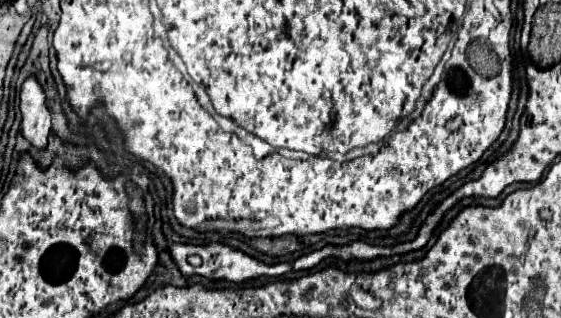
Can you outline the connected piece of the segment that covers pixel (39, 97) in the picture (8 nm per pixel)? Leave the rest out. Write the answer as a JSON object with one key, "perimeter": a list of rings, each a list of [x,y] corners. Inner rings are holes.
{"perimeter":[[[30,75],[20,91],[20,111],[22,111],[22,135],[38,149],[48,143],[48,133],[52,127],[52,113],[46,105],[46,93],[36,75]]]}

